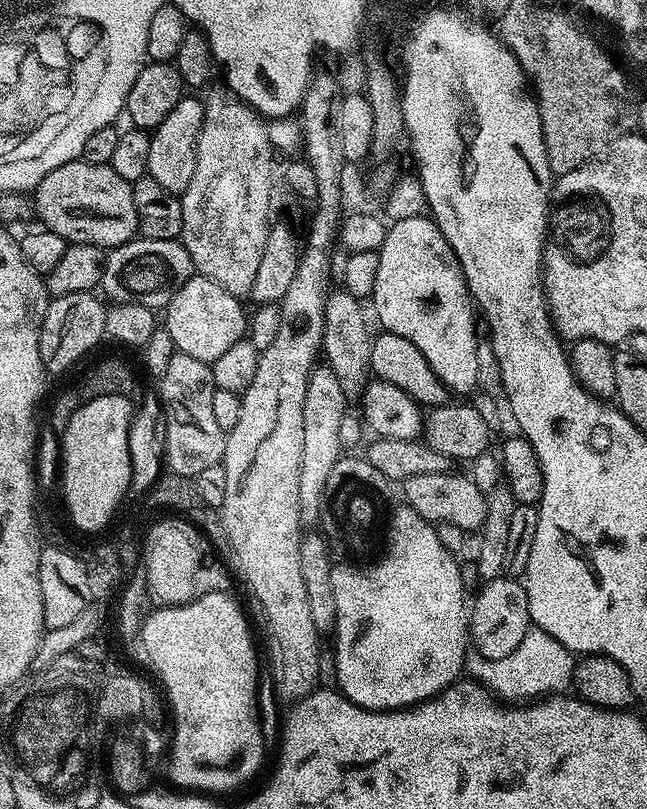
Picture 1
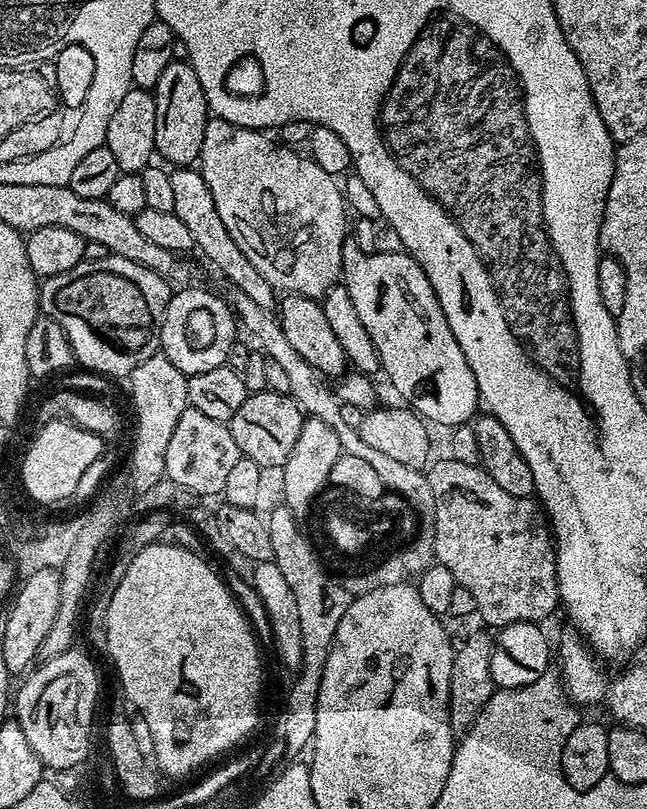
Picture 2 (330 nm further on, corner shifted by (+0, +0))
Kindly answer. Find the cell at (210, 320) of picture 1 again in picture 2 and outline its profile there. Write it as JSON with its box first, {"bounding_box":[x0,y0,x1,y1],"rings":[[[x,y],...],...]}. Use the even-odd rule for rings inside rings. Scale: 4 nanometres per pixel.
{"bounding_box":[160,286,238,377],"rings":[[[184,286],[173,291],[160,331],[160,352],[187,377],[227,364],[230,350],[238,340],[238,321],[229,301],[204,288],[192,287]]]}

